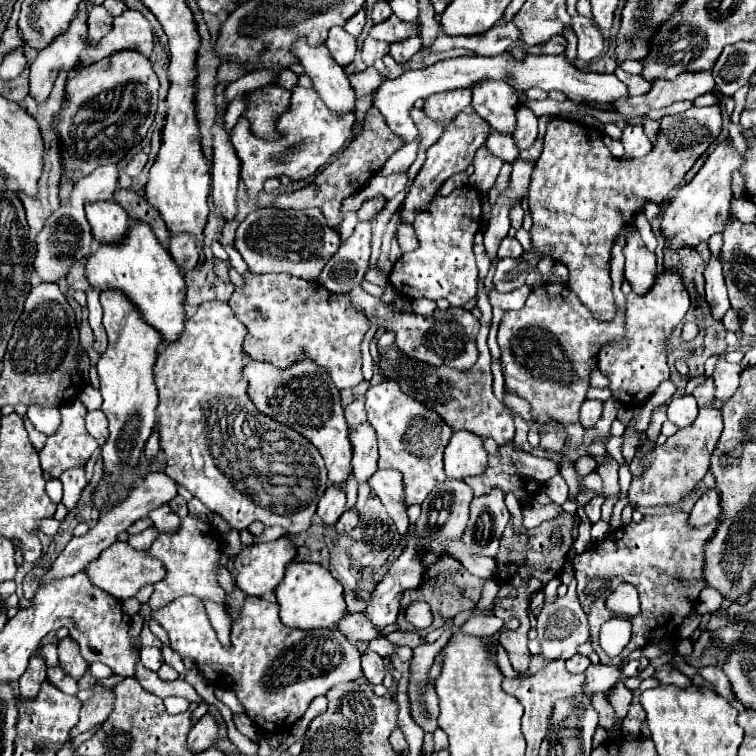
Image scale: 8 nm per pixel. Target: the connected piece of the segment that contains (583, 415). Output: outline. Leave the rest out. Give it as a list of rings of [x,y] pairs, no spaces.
[[[584,401],[580,405],[580,425],[592,427],[602,415],[602,401]]]

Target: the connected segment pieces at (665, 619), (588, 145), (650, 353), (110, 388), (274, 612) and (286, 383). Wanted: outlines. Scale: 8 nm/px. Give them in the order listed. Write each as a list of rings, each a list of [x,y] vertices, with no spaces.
[[[676,511],[666,515],[650,515],[640,523],[630,523],[616,531],[610,531],[604,541],[590,545],[582,555],[572,559],[576,581],[578,581],[578,599],[588,618],[590,627],[590,643],[594,651],[600,655],[600,625],[611,618],[606,609],[606,597],[620,585],[630,583],[638,589],[640,595],[640,613],[636,618],[629,617],[632,624],[632,641],[628,643],[622,655],[610,659],[608,655],[600,655],[600,663],[616,665],[626,659],[634,649],[642,649],[652,641],[654,627],[678,627],[696,607],[698,593],[706,587],[702,577],[704,567],[704,545],[710,541],[714,531],[720,525],[722,515],[702,527],[688,525],[688,513]]]
[[[714,103],[712,107],[692,107],[680,115],[664,117],[660,121],[660,133],[658,143],[650,151],[650,155],[642,159],[622,161],[614,159],[606,145],[602,143],[602,135],[598,129],[590,125],[582,125],[576,121],[564,121],[564,119],[552,119],[548,123],[546,135],[544,135],[544,149],[538,157],[538,163],[534,167],[532,183],[530,183],[530,211],[532,211],[532,243],[534,253],[524,253],[522,259],[500,259],[496,265],[496,273],[492,279],[492,285],[500,293],[514,291],[524,285],[524,279],[530,269],[538,265],[538,259],[542,255],[550,255],[552,259],[564,263],[570,271],[568,277],[568,289],[578,295],[578,299],[590,309],[590,313],[598,321],[612,321],[616,317],[616,301],[612,295],[612,279],[610,279],[610,247],[612,239],[622,231],[626,225],[630,225],[632,215],[646,205],[646,201],[652,201],[656,205],[662,205],[666,195],[676,189],[682,181],[682,177],[692,169],[696,159],[716,141],[722,129],[722,109],[720,103]]]
[[[664,269],[652,289],[646,295],[636,295],[634,291],[626,297],[626,331],[624,337],[616,343],[606,343],[598,351],[598,369],[608,377],[610,393],[616,401],[624,399],[628,407],[628,397],[632,405],[646,401],[654,389],[670,377],[666,363],[666,339],[672,329],[684,319],[690,307],[690,295],[682,285],[682,279],[676,269]]]
[[[102,291],[100,305],[104,309],[104,327],[108,331],[108,349],[98,361],[102,411],[108,417],[110,437],[102,445],[104,459],[104,479],[110,485],[122,485],[126,491],[140,477],[138,463],[140,453],[156,425],[156,405],[158,389],[152,375],[152,365],[156,359],[156,349],[162,345],[162,337],[154,331],[122,293]]]
[[[194,595],[174,599],[152,617],[168,631],[172,649],[188,655],[206,681],[220,681],[234,689],[250,721],[264,733],[288,731],[308,709],[310,701],[330,687],[354,681],[360,675],[360,653],[336,629],[288,629],[278,617],[278,605],[262,597],[246,597],[238,617],[232,619],[230,649],[224,649],[210,625],[204,605]]]
[[[246,359],[244,377],[248,379],[248,391],[254,405],[278,423],[302,433],[324,457],[330,483],[342,489],[352,471],[352,445],[342,415],[340,391],[334,387],[330,375],[320,367],[314,367],[314,363],[294,363],[288,371],[278,371],[276,367],[270,367],[270,363]]]

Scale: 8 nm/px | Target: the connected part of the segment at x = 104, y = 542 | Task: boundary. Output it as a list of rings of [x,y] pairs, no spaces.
[[[152,471],[152,473],[144,475],[144,477],[134,485],[134,489],[130,491],[130,497],[128,497],[128,499],[124,499],[118,507],[114,507],[114,511],[102,513],[102,515],[100,515],[100,521],[98,521],[86,535],[82,535],[82,537],[72,537],[72,541],[66,545],[66,549],[58,555],[54,567],[42,577],[42,583],[44,583],[44,581],[50,581],[50,579],[62,579],[62,577],[68,577],[68,575],[74,575],[74,573],[82,571],[90,561],[98,559],[100,553],[102,553],[104,549],[108,549],[108,547],[116,541],[116,537],[118,537],[120,531],[128,529],[134,521],[142,519],[142,517],[148,515],[152,509],[156,509],[156,507],[160,507],[160,505],[164,505],[164,503],[170,503],[170,501],[178,495],[176,489],[178,489],[178,485],[176,485],[170,477],[166,477],[164,473],[160,473],[160,471]]]

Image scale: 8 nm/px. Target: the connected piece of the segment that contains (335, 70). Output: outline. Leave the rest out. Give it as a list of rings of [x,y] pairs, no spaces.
[[[300,39],[298,47],[294,47],[294,53],[300,65],[304,67],[306,75],[312,79],[320,99],[334,115],[356,111],[356,105],[354,105],[356,93],[350,87],[350,81],[344,69],[338,67],[334,59],[330,59],[324,43],[318,47],[310,47],[306,39]]]

